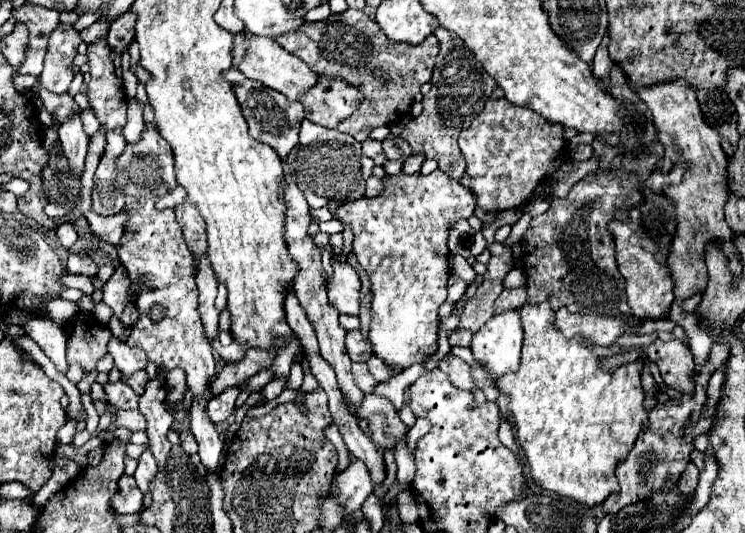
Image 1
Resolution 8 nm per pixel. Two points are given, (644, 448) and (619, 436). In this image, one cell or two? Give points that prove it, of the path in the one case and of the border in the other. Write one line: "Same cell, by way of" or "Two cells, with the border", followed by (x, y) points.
Two cells, with the border (602, 504), (610, 495), (619, 491), (618, 481), (616, 481), (615, 476), (616, 467), (629, 455), (639, 434), (648, 427), (648, 411)

